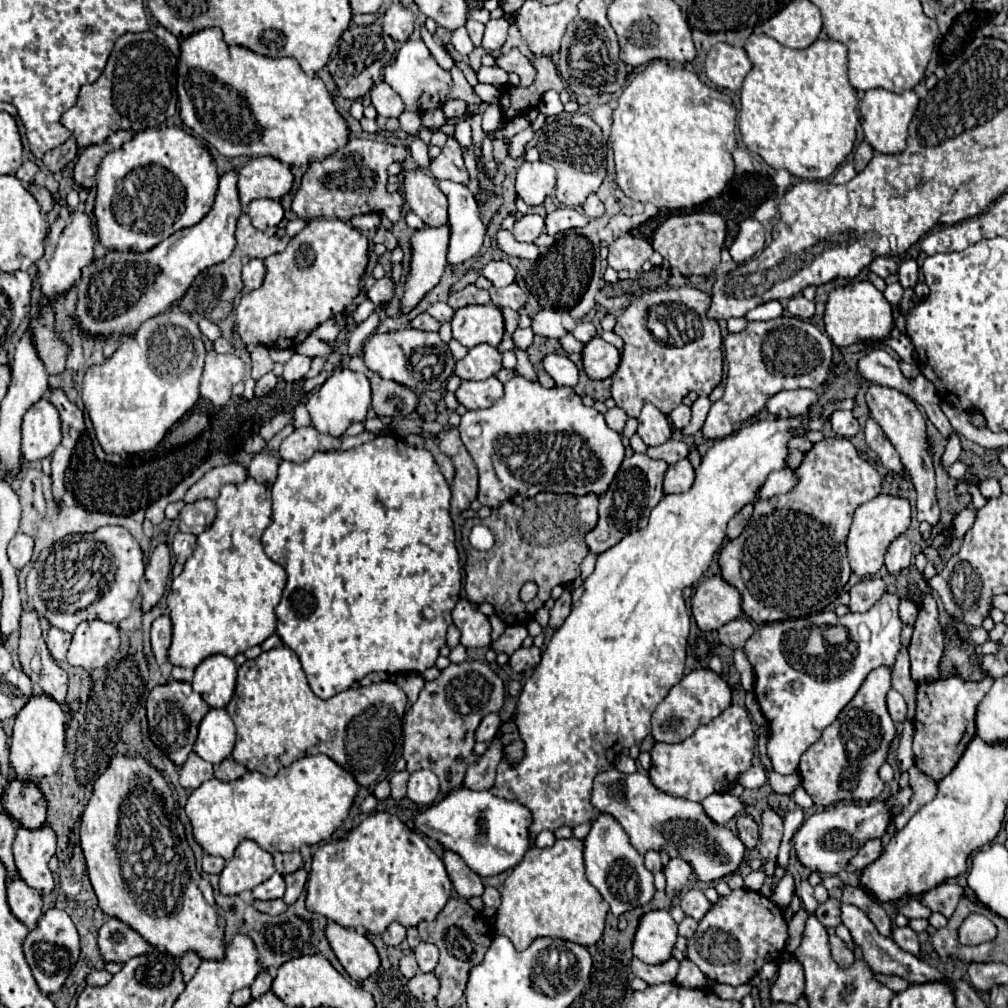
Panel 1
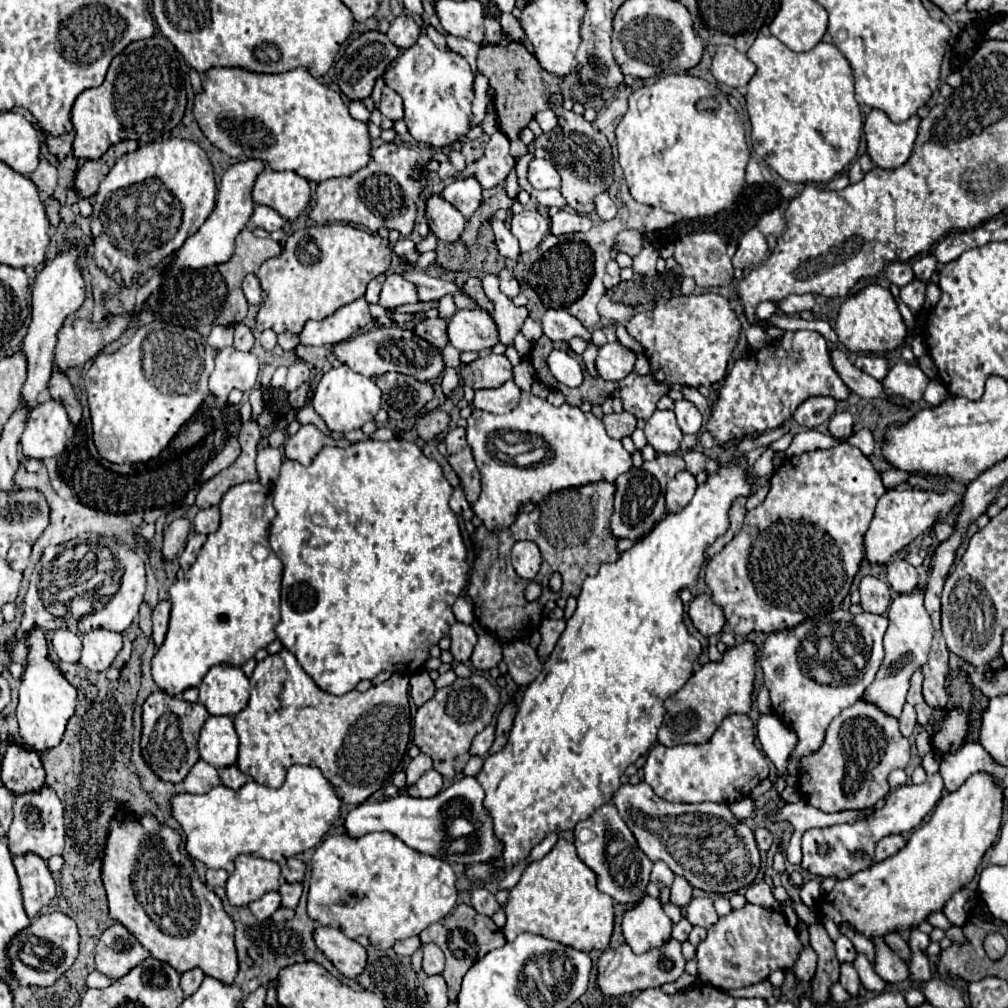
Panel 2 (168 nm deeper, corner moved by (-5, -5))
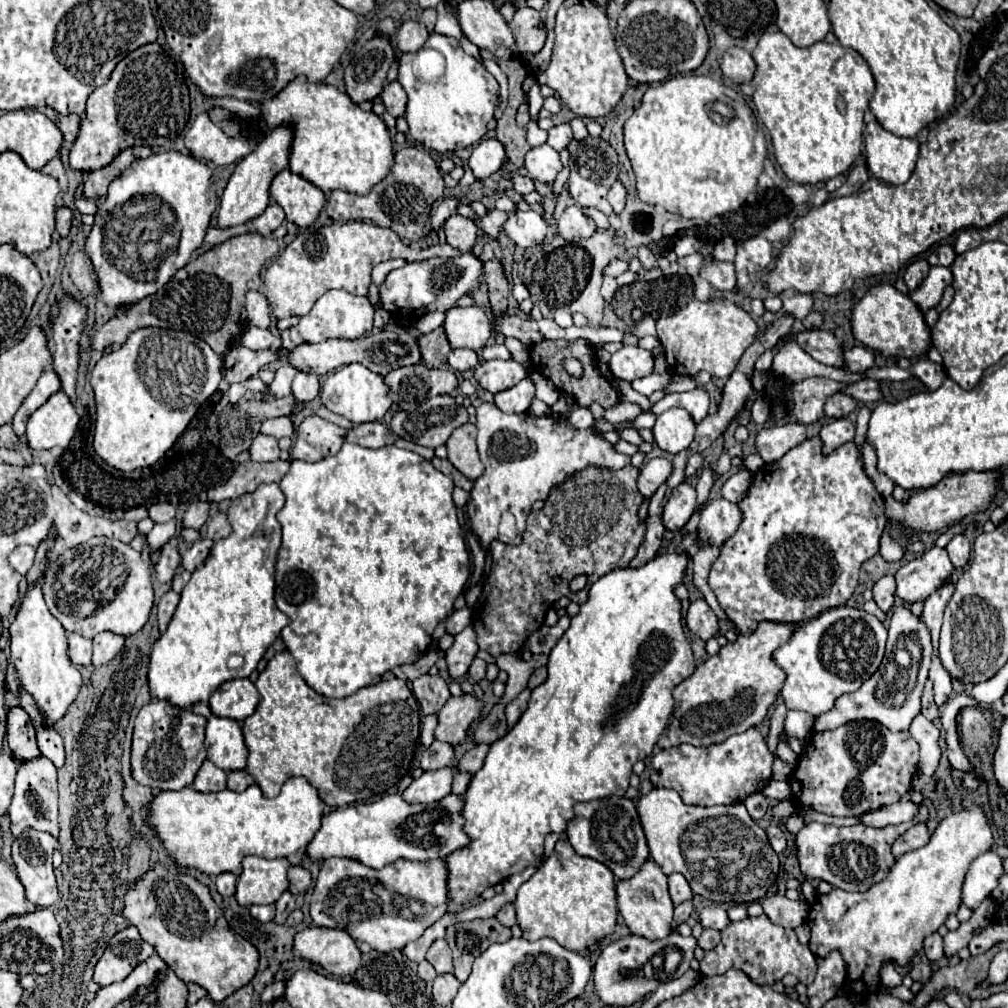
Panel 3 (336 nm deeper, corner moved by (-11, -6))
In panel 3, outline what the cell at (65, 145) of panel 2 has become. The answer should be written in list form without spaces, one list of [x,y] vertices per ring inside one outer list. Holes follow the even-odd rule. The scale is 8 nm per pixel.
[[[41,107],[39,111],[45,113],[51,121],[55,121],[55,125],[61,129],[65,141],[69,141],[69,143],[75,141],[77,133],[79,133],[79,123],[81,123],[81,117],[79,117],[79,115],[75,115],[75,113],[71,113],[71,115],[61,115],[61,113],[55,113],[55,111],[49,109],[49,107]]]

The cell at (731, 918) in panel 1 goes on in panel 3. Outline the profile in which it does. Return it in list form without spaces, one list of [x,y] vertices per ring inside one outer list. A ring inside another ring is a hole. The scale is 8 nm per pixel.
[[[761,915],[731,923],[721,931],[721,943],[715,949],[705,951],[699,969],[703,975],[723,975],[727,969],[741,969],[759,985],[773,985],[787,973],[795,975],[803,985],[811,985],[817,973],[817,959],[807,945],[799,943],[793,929],[783,929]]]

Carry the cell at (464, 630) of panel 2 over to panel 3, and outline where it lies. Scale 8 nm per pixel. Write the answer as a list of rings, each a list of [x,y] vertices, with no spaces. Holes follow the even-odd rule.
[[[465,627],[461,633],[455,635],[455,643],[445,651],[445,661],[449,665],[451,679],[461,679],[467,675],[467,669],[471,661],[475,659],[475,653],[479,651],[475,641],[473,627]]]

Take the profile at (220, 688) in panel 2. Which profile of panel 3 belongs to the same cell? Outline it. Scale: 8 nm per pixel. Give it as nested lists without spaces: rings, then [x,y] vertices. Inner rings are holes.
[[[249,679],[225,681],[209,699],[211,711],[217,717],[229,717],[235,721],[247,719],[259,703],[259,693]]]

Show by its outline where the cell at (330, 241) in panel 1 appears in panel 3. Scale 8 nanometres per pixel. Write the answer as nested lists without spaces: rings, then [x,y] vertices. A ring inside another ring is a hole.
[[[367,221],[331,223],[321,229],[305,229],[287,245],[287,249],[267,267],[263,293],[277,319],[287,319],[291,315],[303,317],[329,289],[343,289],[351,295],[367,295],[371,285],[371,269],[381,261],[403,257],[407,262],[415,262],[436,256],[449,259],[459,255],[462,253],[448,243],[415,251],[412,247],[405,247],[391,229],[383,229]]]

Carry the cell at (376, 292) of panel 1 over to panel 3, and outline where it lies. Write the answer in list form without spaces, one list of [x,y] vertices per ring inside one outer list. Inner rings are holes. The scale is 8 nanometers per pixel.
[[[463,253],[459,257],[449,257],[447,261],[433,257],[419,263],[407,263],[401,269],[393,269],[385,281],[379,285],[381,305],[391,315],[415,315],[421,317],[429,311],[449,311],[457,305],[459,297],[475,293],[481,287],[483,261],[473,253]],[[433,303],[433,309],[427,309]]]

